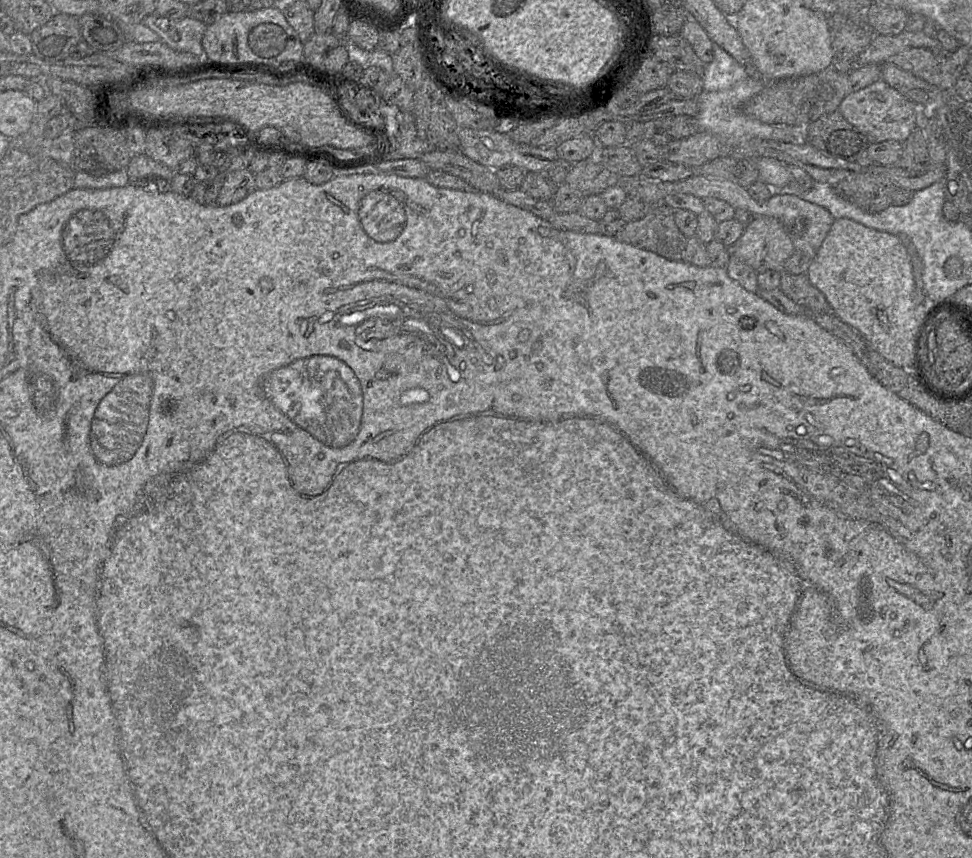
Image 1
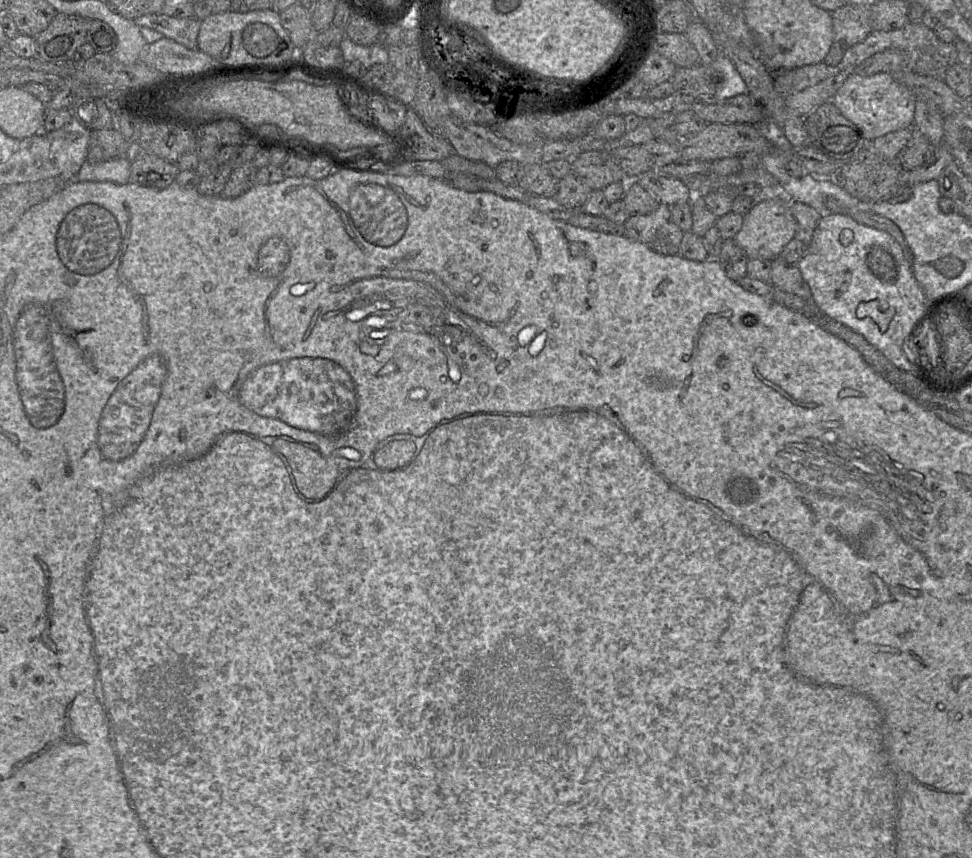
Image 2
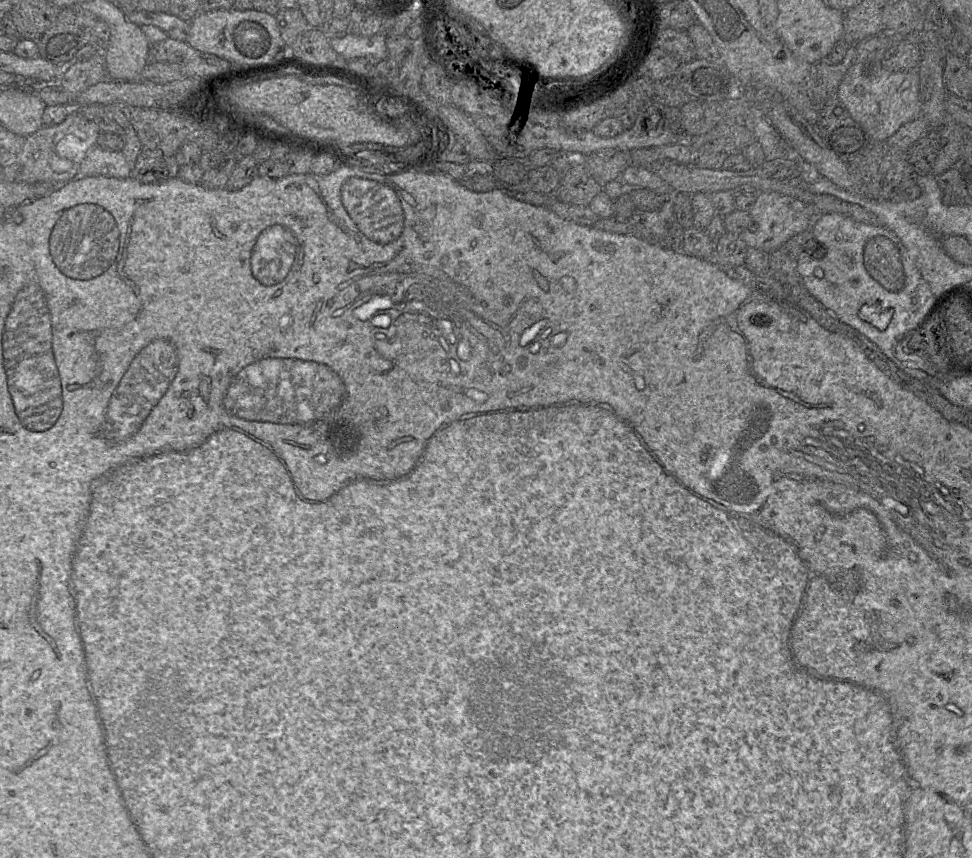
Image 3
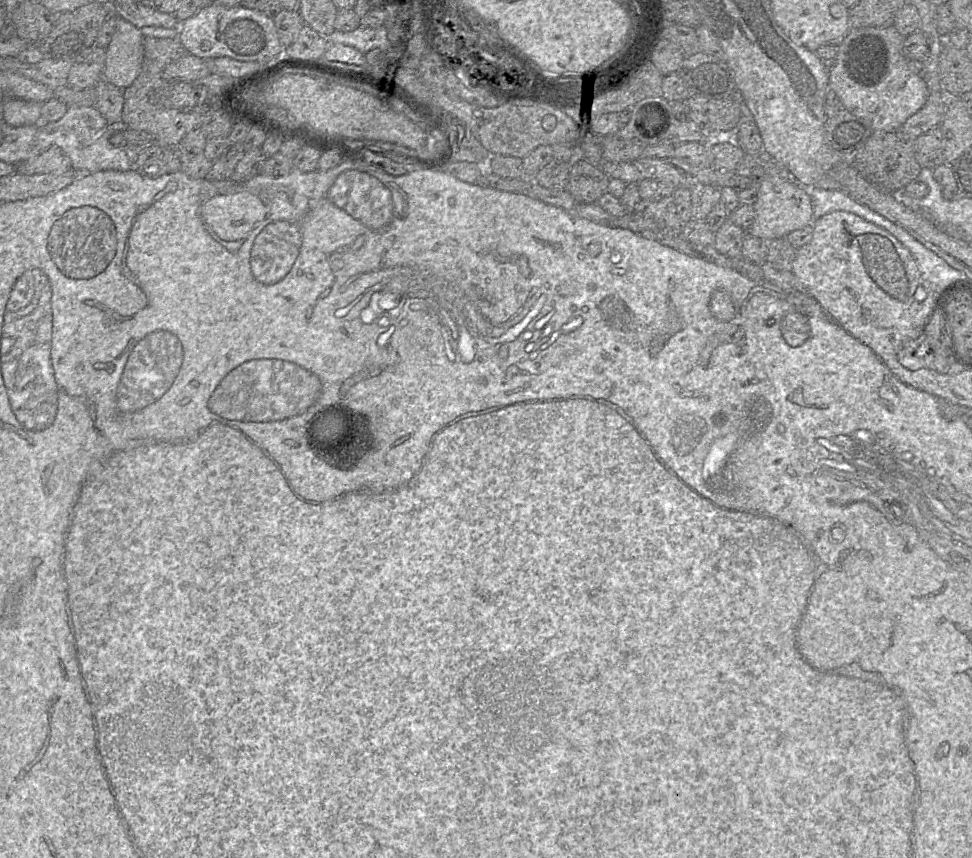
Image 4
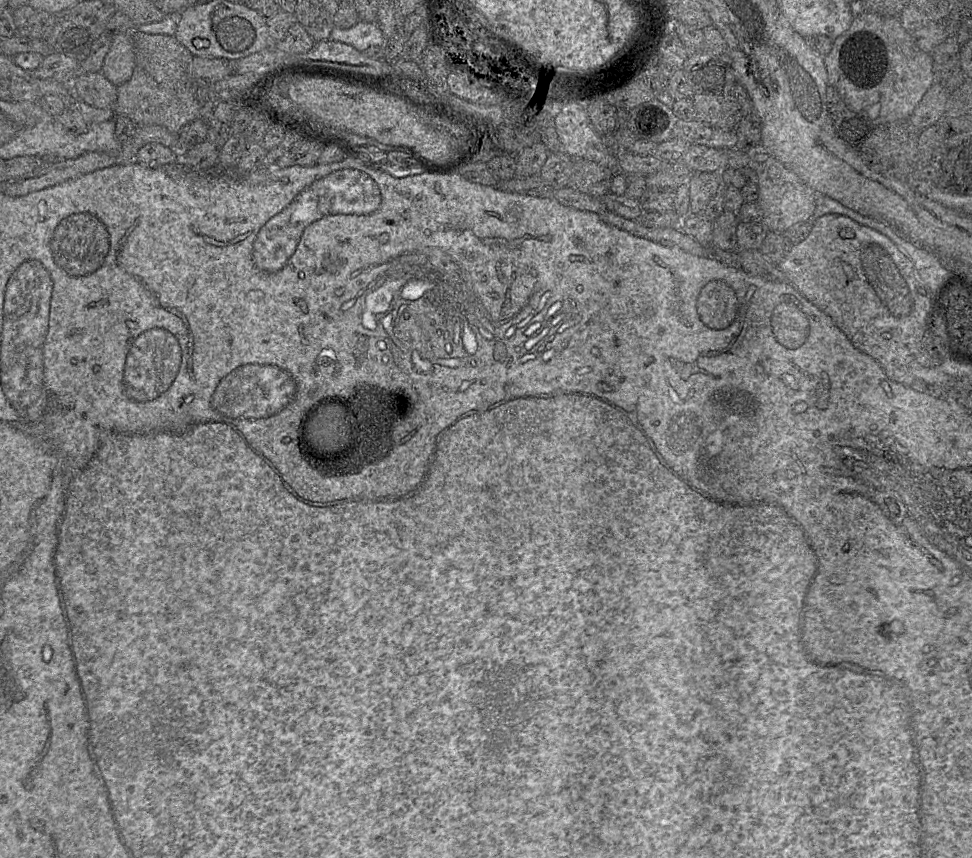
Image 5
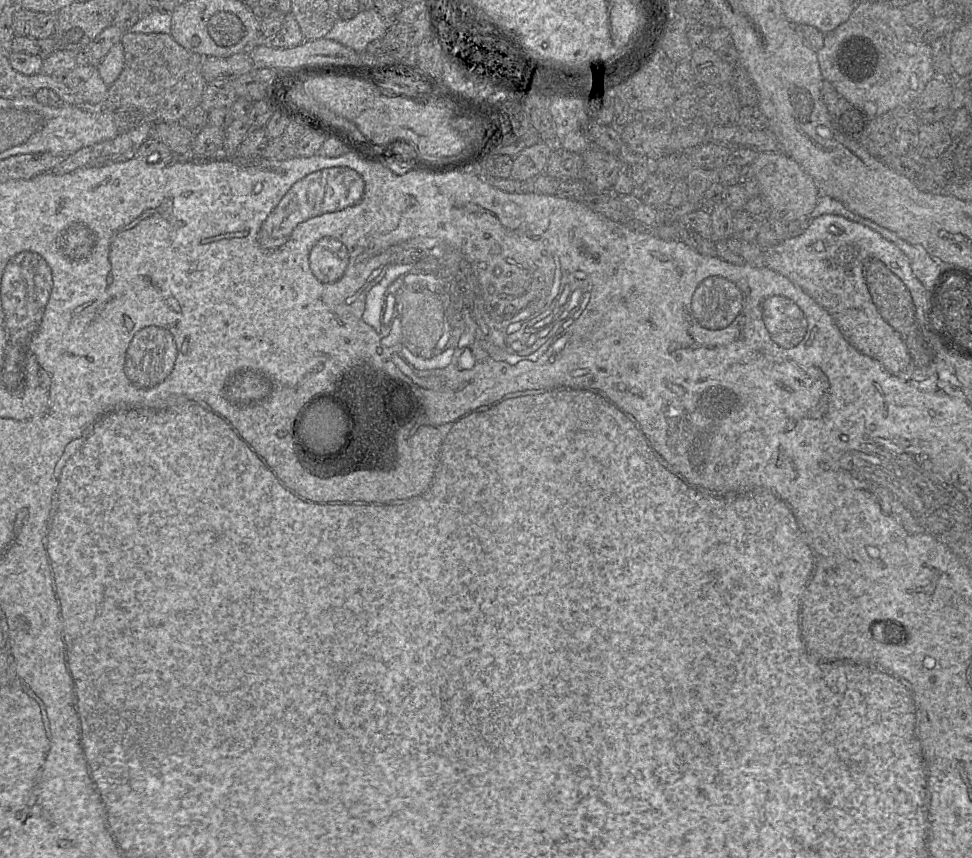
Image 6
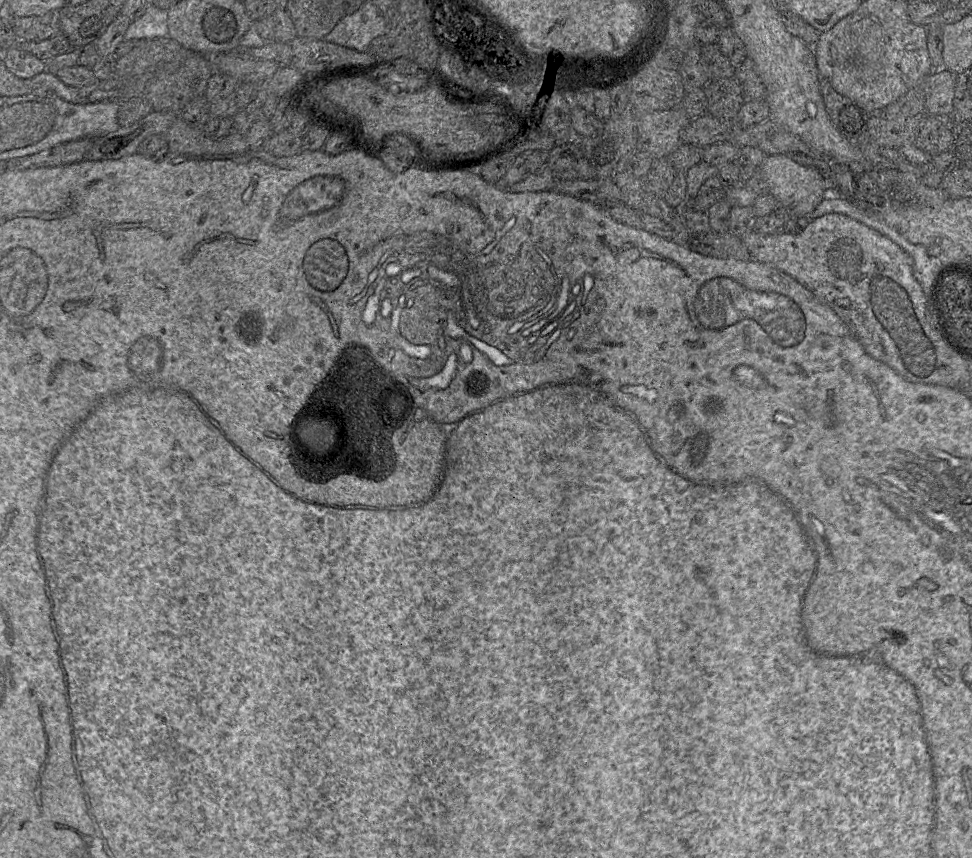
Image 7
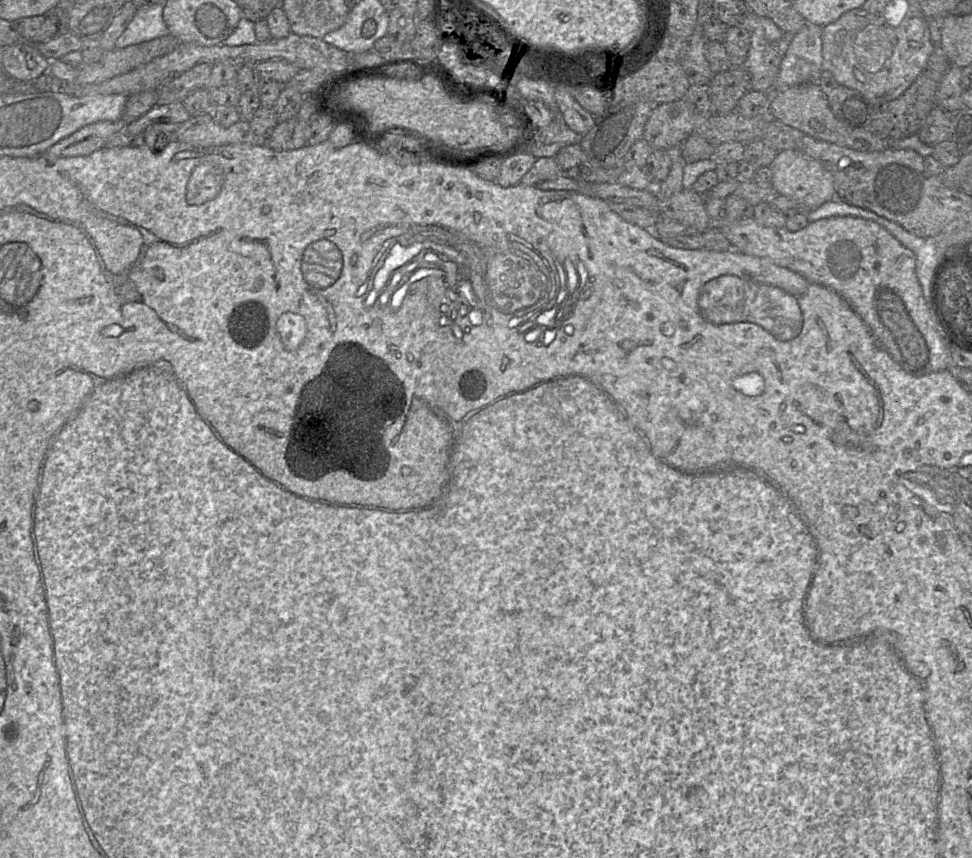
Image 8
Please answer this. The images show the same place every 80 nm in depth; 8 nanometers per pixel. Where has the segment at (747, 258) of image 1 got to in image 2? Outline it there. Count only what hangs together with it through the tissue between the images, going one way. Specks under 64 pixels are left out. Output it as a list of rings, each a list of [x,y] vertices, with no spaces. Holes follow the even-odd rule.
[[[776,200],[754,202],[752,209],[744,216],[741,230],[734,237],[735,243],[747,254],[748,259],[774,260],[785,246],[795,239],[797,222],[787,204]]]

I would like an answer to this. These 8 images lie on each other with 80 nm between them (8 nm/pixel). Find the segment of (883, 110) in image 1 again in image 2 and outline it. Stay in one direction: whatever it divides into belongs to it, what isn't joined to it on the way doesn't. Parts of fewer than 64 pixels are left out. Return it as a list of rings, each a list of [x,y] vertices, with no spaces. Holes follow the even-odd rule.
[[[852,73],[833,97],[842,114],[864,133],[871,142],[889,133],[911,128],[914,124],[916,97],[889,73],[863,76]]]

